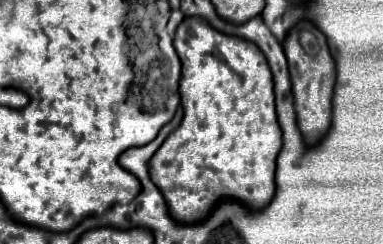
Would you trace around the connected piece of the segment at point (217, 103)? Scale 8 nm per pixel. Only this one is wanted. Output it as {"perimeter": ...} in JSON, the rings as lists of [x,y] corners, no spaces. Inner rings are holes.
{"perimeter":[[[185,17],[179,23],[175,31],[175,49],[183,65],[179,93],[185,115],[181,125],[165,139],[151,159],[151,179],[165,195],[169,211],[177,221],[195,223],[215,207],[221,195],[233,195],[233,199],[247,203],[251,209],[265,207],[275,195],[275,169],[281,151],[273,75],[269,63],[265,63],[265,55],[261,55],[261,49],[247,39],[219,33],[203,17]]]}

